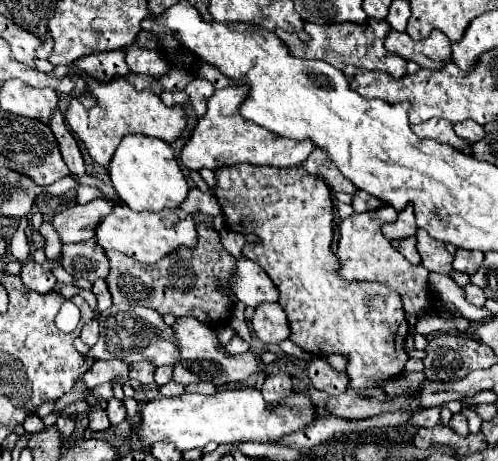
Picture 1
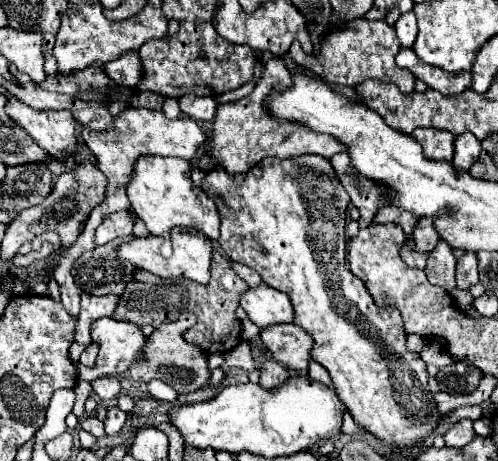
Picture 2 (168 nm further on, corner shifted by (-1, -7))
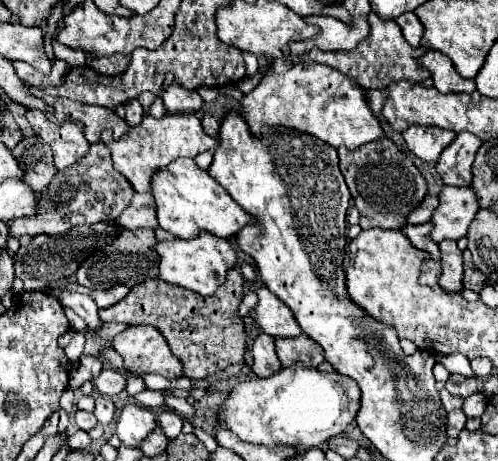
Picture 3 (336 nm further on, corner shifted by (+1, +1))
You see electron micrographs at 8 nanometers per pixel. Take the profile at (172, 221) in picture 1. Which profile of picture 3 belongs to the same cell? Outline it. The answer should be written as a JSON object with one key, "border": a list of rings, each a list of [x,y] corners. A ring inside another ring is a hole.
{"border":[[[200,232],[194,240],[164,240],[154,246],[160,256],[160,278],[184,288],[190,288],[202,296],[214,294],[214,290],[224,282],[226,270],[236,264],[236,250],[228,240]]]}

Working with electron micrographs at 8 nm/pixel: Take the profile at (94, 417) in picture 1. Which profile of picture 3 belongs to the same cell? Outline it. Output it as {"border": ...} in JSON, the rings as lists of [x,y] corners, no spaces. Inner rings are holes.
{"border":[[[76,410],[76,426],[80,430],[92,430],[98,424],[98,420],[94,420],[92,412],[84,412],[84,410]]]}

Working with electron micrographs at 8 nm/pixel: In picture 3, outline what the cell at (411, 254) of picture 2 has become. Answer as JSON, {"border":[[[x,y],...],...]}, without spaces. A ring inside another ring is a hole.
{"border":[[[426,222],[426,224],[420,224],[420,226],[406,226],[406,228],[404,228],[404,234],[406,234],[408,240],[412,242],[412,246],[416,246],[416,248],[420,248],[420,250],[426,250],[434,260],[438,260],[438,258],[440,258],[438,244],[428,238],[430,230],[432,230],[432,224]]]}

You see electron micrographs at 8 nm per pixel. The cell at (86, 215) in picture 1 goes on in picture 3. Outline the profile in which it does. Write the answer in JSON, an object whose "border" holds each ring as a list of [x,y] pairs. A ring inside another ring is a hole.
{"border":[[[136,194],[134,200],[128,204],[126,212],[122,212],[122,216],[112,220],[114,224],[118,224],[118,228],[156,228],[156,206],[150,194]]]}

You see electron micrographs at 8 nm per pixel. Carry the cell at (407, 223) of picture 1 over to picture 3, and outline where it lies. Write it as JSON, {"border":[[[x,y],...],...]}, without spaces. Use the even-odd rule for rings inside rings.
{"border":[[[442,186],[438,200],[440,204],[430,220],[434,224],[430,238],[434,242],[442,242],[466,236],[466,230],[474,220],[474,214],[478,212],[478,200],[472,188]]]}

